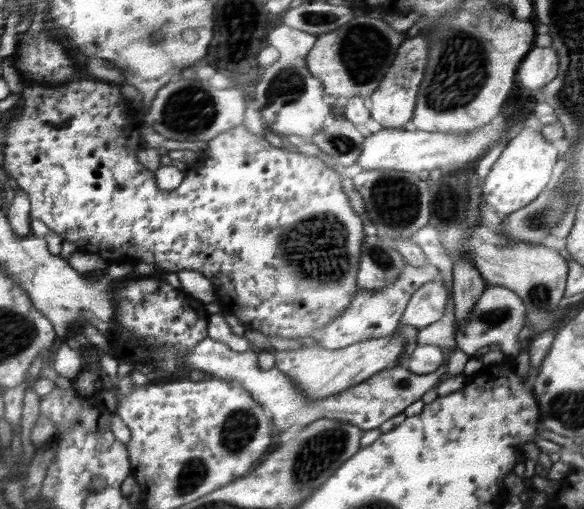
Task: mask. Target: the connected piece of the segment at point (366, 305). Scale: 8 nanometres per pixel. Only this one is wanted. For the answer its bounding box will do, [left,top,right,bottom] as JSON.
[312,263,439,350]

